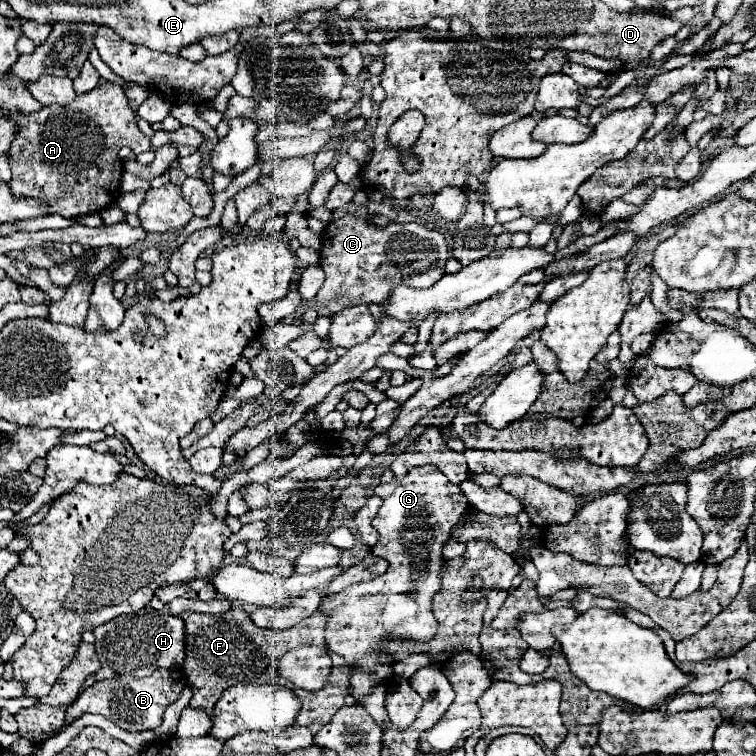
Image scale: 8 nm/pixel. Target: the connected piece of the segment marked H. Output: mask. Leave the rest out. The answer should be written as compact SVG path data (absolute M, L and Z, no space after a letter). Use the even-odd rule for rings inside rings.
M143 607L137 613L121 615L99 625L95 631L95 649L101 661L101 671L81 689L87 689L97 679L119 679L119 677L149 677L157 669L181 669L185 661L185 623L181 617L173 617L153 607Z

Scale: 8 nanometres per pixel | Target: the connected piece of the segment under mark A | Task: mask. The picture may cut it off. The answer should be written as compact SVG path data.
M103 83L97 85L97 89L77 95L73 103L69 105L49 105L43 107L37 113L23 115L23 113L9 113L9 119L15 121L15 139L11 141L11 147L7 151L7 159L11 165L11 181L9 189L15 199L31 197L47 205L47 215L59 213L65 219L103 211L105 207L113 205L119 199L119 185L121 185L121 175L123 175L123 163L119 159L119 149L121 147L131 147L149 151L149 139L139 131L135 123L135 113L131 111L127 97L123 93L123 87L115 83Z

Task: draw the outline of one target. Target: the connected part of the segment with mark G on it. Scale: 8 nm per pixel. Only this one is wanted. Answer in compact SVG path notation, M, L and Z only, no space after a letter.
M425 465L423 469L413 469L413 473L407 473L403 479L393 479L391 483L379 483L375 487L375 495L379 495L383 499L383 505L379 509L379 513L373 519L373 527L379 531L379 543L371 549L373 555L385 557L389 561L389 569L377 577L371 579L367 583L357 583L347 587L341 593L323 597L319 611L329 615L327 627L325 627L325 643L331 651L335 651L337 655L345 657L347 661L357 661L359 667L353 671L351 675L351 685L349 685L349 695L353 695L357 699L357 703L363 701L365 695L369 695L373 691L373 687L387 685L391 687L391 679L393 679L393 669L391 669L391 657L385 653L379 653L375 649L379 649L385 641L387 633L393 635L401 635L405 639L413 639L413 641L429 641L435 631L437 631L437 621L433 617L433 613L429 611L429 601L433 599L433 595L437 593L439 585L441 585L441 565L445 563L441 557L441 549L447 543L447 539L451 537L451 529L457 523L457 517L461 517L461 513L465 513L469 501L467 497L461 493L461 489L453 483L449 483L449 479L433 465Z

